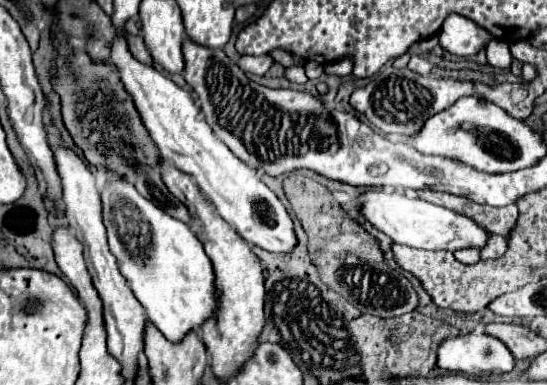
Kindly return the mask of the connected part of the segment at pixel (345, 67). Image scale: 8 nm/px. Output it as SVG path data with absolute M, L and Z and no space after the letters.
M346 57L338 59L338 61L330 63L330 65L326 65L324 71L330 73L330 75L350 75L352 73L352 59L346 59Z

